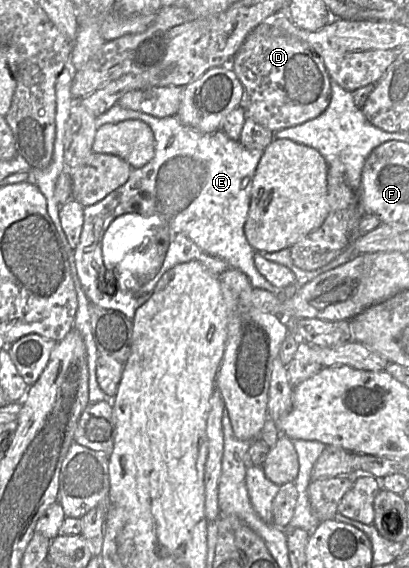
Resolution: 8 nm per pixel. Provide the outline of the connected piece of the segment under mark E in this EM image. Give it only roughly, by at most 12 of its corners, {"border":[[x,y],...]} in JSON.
{"border":[[119,104],[154,156],[84,207],[88,300],[132,320],[165,272],[257,270],[264,150]]}

